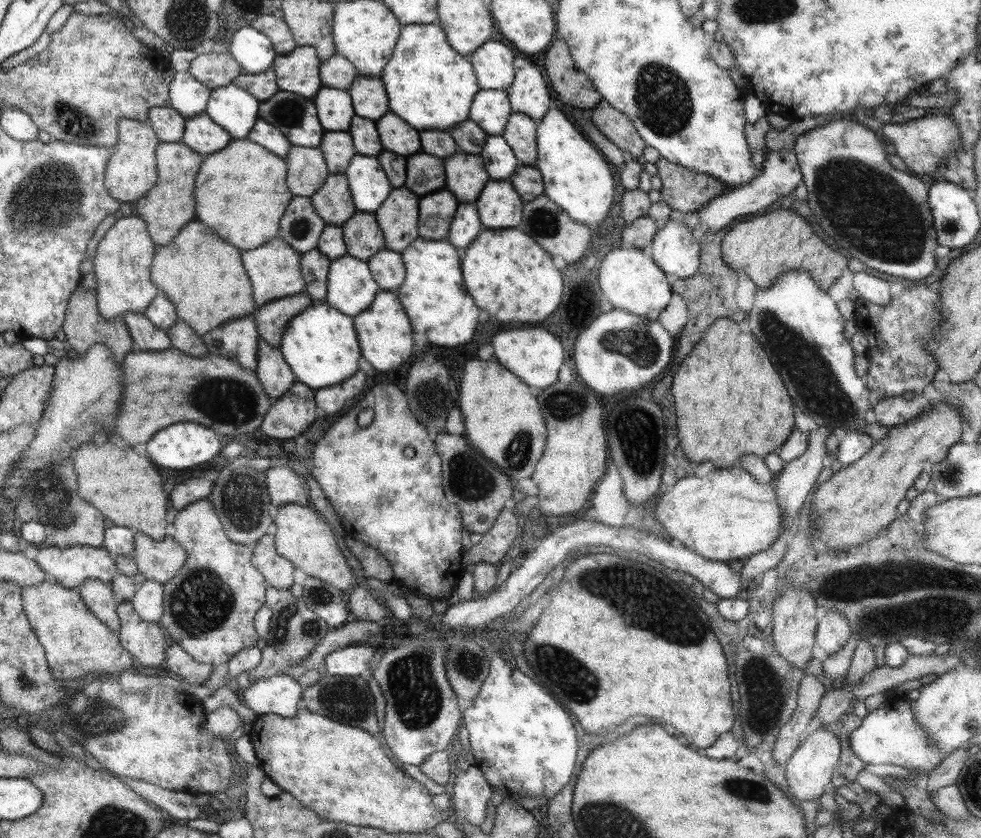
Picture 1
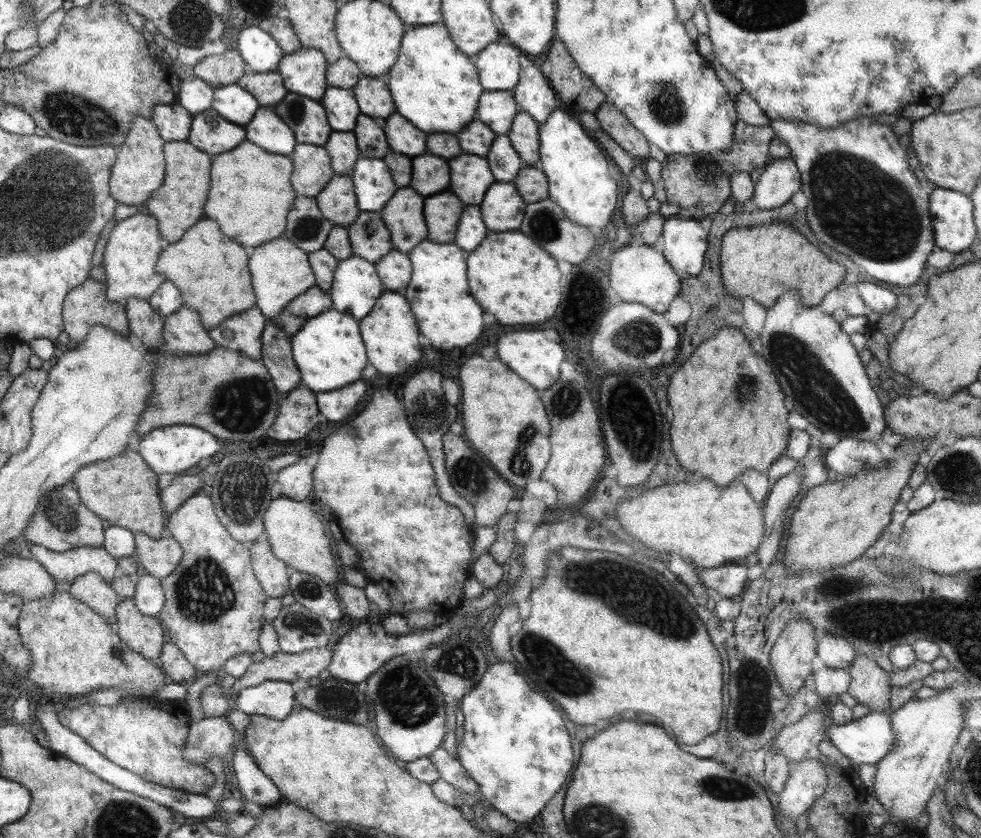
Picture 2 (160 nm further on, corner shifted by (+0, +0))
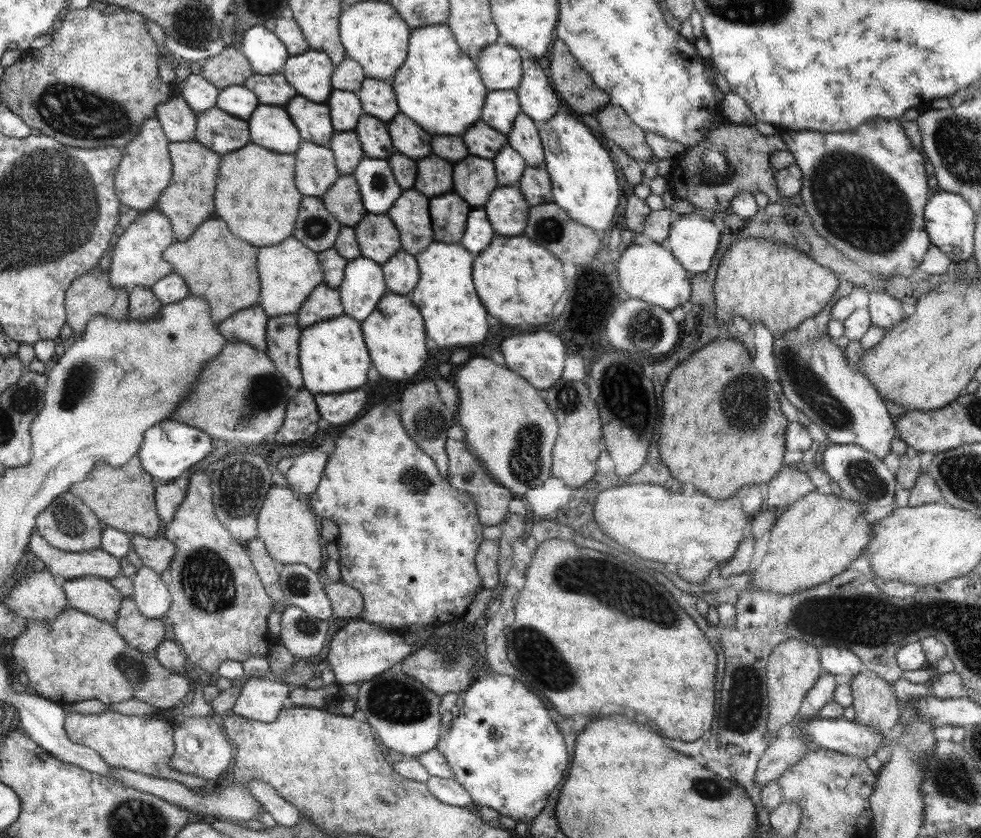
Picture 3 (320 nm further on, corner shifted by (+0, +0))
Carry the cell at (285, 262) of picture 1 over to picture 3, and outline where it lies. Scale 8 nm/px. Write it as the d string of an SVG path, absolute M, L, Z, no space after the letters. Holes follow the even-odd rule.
M291 237L275 246L259 247L258 272L262 282L259 306L269 317L293 314L302 308L314 288L323 282L318 253Z

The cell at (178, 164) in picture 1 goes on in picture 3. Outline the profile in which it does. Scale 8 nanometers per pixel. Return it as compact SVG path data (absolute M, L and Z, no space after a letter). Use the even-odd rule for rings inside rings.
M195 141L169 143L169 154L173 165L173 179L159 195L157 208L153 209L167 216L172 224L174 240L183 242L213 212L213 192L216 190L215 176L219 170L219 156Z

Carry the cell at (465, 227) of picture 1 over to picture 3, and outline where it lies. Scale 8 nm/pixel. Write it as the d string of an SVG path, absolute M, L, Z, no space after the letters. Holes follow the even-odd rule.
M483 208L470 209L470 214L467 214L466 219L466 231L463 232L462 240L459 244L463 248L475 254L479 254L481 250L487 248L487 244L491 242L493 238L493 230L489 226L489 217L486 215Z

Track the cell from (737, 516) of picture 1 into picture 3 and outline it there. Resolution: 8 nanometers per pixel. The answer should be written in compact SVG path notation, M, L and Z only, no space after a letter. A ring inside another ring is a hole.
M639 483L621 484L598 492L592 516L597 528L613 542L661 566L675 564L677 576L694 585L703 584L712 568L730 560L751 520L742 511L737 496L712 500L693 492L691 498L685 498L661 486Z

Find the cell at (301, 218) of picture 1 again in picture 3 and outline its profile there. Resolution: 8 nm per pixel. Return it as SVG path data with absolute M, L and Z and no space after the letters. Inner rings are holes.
M303 196L291 237L318 253L334 246L341 227L320 197Z

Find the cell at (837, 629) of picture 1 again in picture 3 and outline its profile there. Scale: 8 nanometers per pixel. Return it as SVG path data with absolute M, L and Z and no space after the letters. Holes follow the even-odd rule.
M833 646L821 648L819 656L825 673L835 678L850 679L862 669L862 661L850 651Z

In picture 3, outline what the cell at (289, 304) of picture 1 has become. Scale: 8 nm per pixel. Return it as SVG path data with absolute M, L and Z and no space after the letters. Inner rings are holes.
M322 282L314 288L314 292L308 296L302 308L295 314L298 316L298 324L301 329L322 320L341 316L343 309L339 293Z

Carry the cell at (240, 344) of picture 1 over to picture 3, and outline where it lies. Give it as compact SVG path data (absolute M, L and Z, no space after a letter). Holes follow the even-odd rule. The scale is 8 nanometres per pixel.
M253 305L238 310L229 319L222 320L217 325L227 342L241 341L265 351L268 319L269 316L259 305Z

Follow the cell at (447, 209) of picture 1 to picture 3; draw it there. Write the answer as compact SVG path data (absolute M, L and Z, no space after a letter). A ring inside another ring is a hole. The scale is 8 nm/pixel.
M445 193L429 200L434 241L459 244L466 231L471 206L455 193Z

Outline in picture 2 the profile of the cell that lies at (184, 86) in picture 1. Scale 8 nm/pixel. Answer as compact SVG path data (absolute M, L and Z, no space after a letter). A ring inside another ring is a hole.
M193 74L183 77L179 86L177 102L187 109L189 114L197 115L207 111L214 101L214 88L206 81L199 80Z

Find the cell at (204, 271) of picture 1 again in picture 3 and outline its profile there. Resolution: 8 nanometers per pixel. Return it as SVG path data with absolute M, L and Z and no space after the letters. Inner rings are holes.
M207 220L197 228L195 236L185 242L175 241L162 252L177 273L188 284L191 295L208 302L212 320L219 324L238 310L249 308L259 300L258 268L255 268L255 248L237 240L221 220Z

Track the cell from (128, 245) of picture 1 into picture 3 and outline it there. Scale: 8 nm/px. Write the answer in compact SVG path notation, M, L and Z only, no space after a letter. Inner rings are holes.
M152 209L139 215L123 230L123 234L116 243L112 263L109 266L110 283L116 289L124 288L130 292L136 286L150 288L159 279L173 272L172 264L162 256L162 252L175 242L171 226L167 216Z

